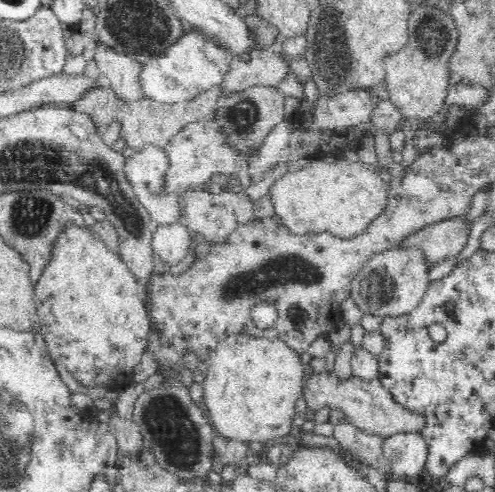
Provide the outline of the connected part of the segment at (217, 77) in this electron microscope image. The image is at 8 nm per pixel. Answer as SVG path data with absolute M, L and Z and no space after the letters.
M194 30L193 33L186 33L180 42L170 46L160 56L143 63L140 84L144 95L159 103L184 102L225 80L231 67L232 52L217 47L202 35L203 32Z

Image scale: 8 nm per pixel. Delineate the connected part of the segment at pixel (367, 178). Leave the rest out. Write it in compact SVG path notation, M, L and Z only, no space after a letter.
M341 157L335 162L324 162L321 159L310 159L312 162L294 166L284 176L278 178L267 194L270 194L270 202L274 207L275 215L280 222L295 235L306 233L318 233L328 231L342 238L356 236L366 228L366 224L382 212L386 202L386 179L380 179L376 170L370 170L366 165L360 164L354 158Z

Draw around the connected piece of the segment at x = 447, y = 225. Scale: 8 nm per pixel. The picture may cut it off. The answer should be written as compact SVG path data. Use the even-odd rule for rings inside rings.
M466 210L460 216L450 216L440 222L426 225L418 232L406 237L402 243L421 245L432 266L448 256L456 256L464 250L468 242L471 228L466 216L468 211Z

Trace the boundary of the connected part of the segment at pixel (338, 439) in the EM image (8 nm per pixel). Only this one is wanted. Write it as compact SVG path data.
M340 422L334 425L331 443L342 449L343 458L350 456L356 460L357 464L371 465L376 472L389 476L390 465L381 454L382 440L382 437L369 435L350 423Z

